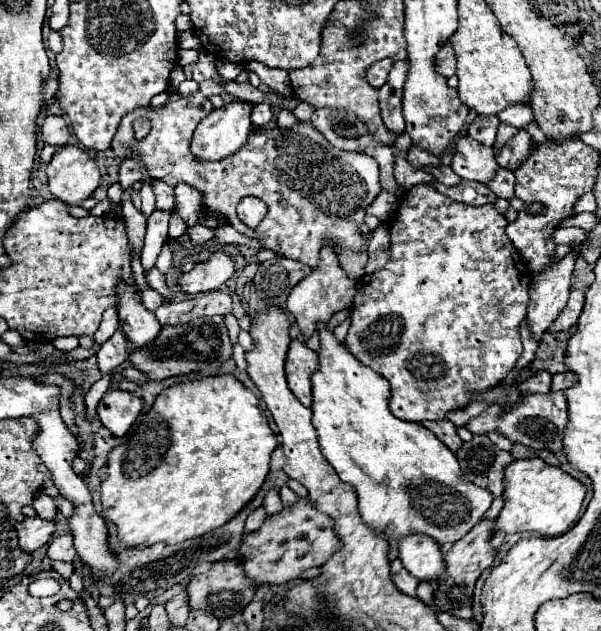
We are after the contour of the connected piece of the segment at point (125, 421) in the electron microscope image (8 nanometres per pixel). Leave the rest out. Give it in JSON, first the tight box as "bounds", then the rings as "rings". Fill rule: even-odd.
{"bounds":[97,390,143,436],"rings":[[[109,390],[97,406],[97,414],[105,428],[111,430],[113,436],[125,436],[133,426],[137,416],[143,410],[143,398],[125,392],[125,390]]]}

